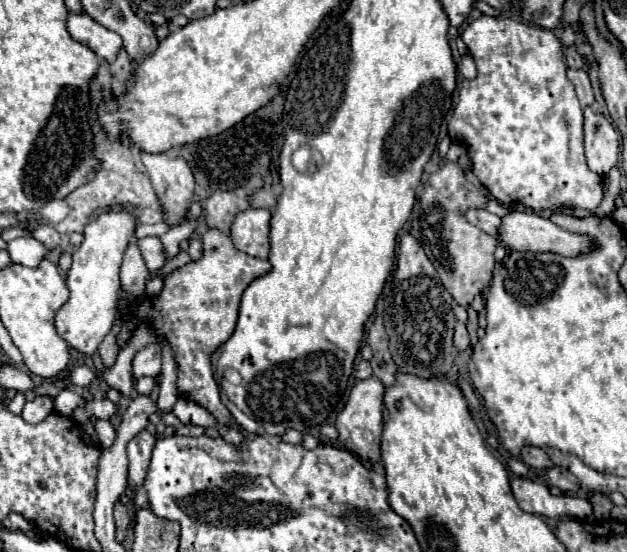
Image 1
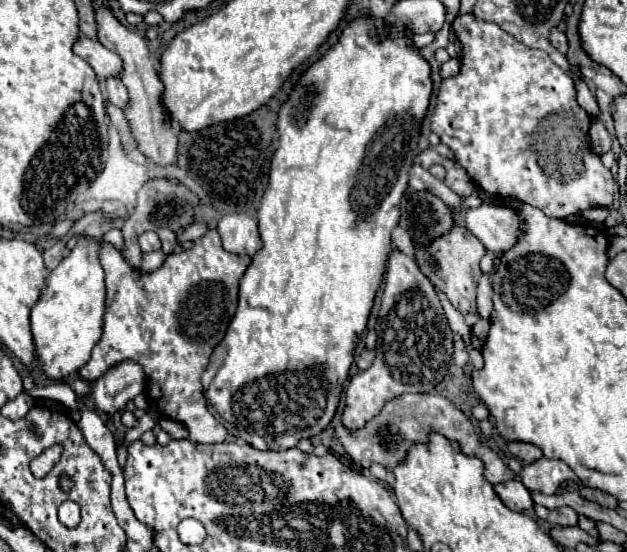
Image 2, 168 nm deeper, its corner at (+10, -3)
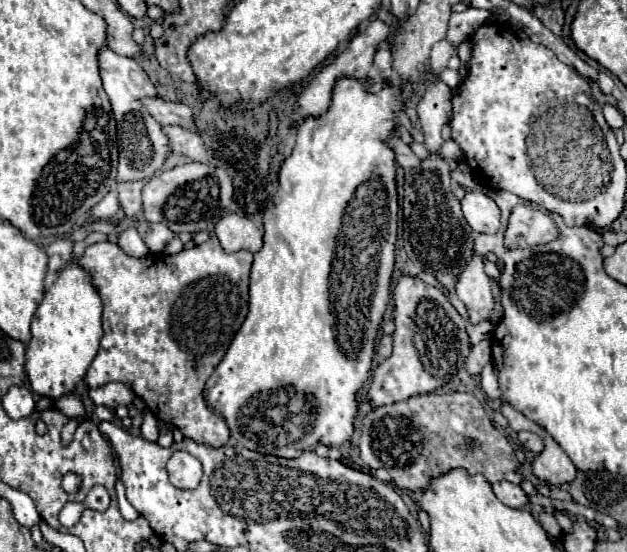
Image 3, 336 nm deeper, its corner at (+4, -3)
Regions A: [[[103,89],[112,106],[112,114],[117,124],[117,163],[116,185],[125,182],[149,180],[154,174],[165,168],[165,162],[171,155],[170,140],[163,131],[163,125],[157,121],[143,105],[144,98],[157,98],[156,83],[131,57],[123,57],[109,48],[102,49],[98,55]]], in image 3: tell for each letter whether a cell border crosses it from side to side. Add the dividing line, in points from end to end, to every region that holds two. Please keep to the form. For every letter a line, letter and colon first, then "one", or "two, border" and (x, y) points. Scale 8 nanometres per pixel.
A: one

